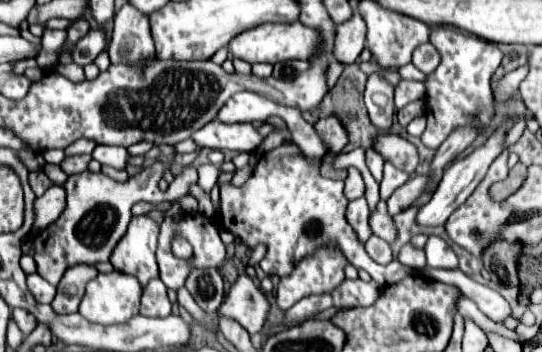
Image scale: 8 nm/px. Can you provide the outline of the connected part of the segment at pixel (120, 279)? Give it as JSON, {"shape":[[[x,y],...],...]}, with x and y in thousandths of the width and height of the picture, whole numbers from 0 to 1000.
{"shape":[[[223,770],[208,776],[183,776],[157,827],[157,844],[146,866],[146,889],[172,912],[172,918],[234,918],[242,901],[256,895],[256,866],[260,866],[260,810],[245,781],[231,781]]]}

